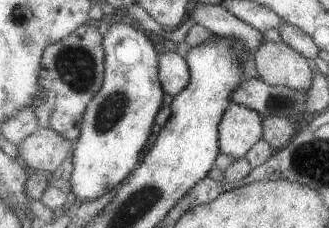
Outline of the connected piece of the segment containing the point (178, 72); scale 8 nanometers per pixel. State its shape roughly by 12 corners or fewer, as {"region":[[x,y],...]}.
{"region":[[160,55],[160,80],[174,98],[190,82],[186,57]]}

